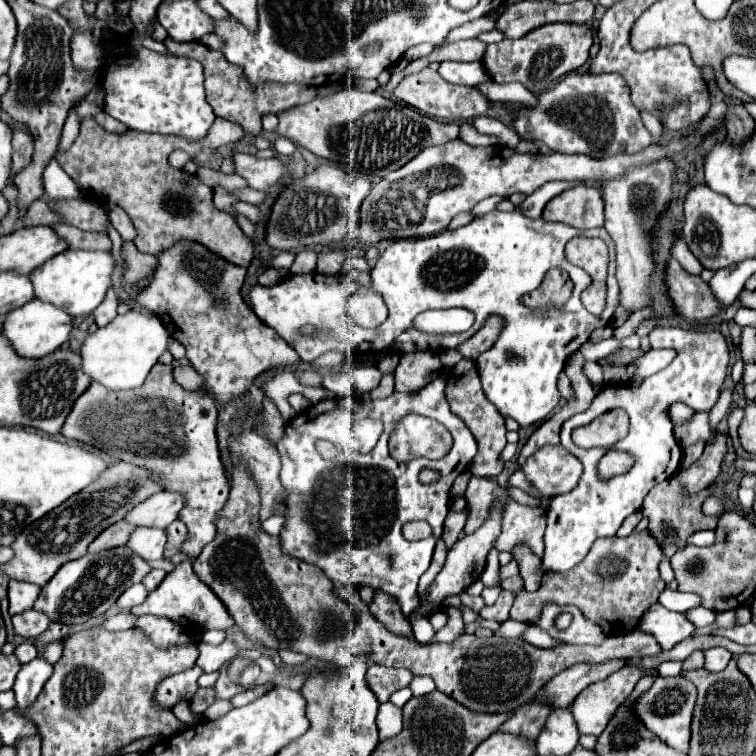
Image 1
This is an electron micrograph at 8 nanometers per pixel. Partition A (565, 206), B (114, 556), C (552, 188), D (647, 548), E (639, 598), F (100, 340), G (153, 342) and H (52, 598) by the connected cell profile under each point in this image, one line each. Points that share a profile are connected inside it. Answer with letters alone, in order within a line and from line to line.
A
B H
C
D E
F G

